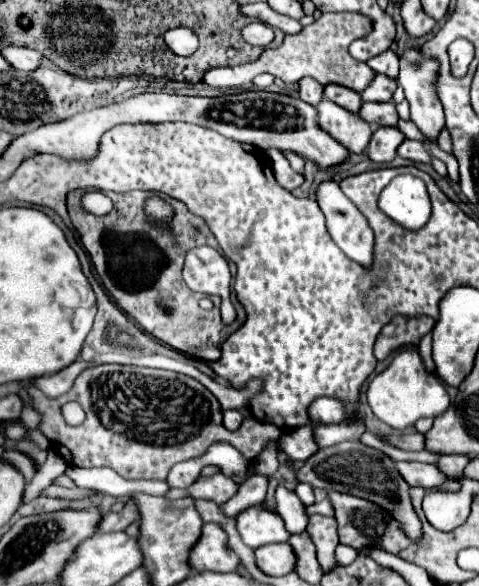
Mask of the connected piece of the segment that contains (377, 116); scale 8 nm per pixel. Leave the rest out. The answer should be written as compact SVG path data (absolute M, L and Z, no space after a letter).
M393 102L363 104L359 110L359 116L369 124L379 124L379 126L397 126L397 122L399 122L399 116L397 116Z

